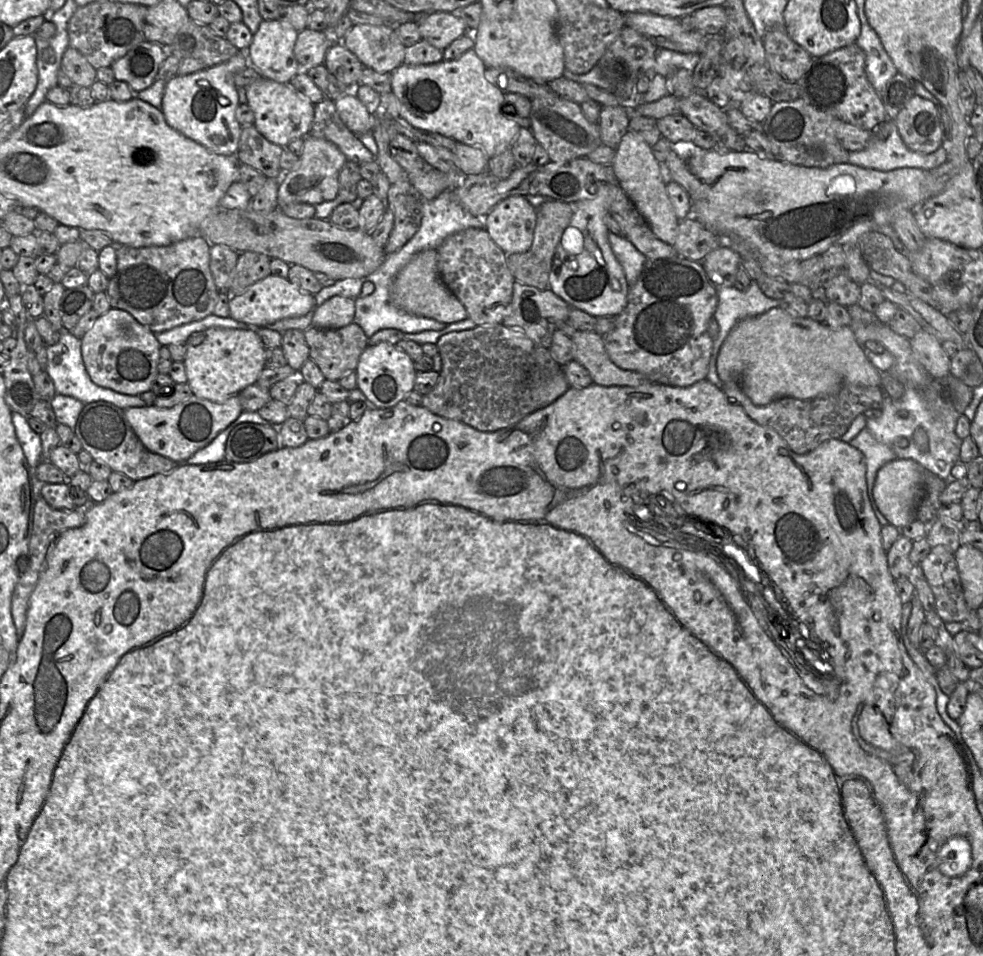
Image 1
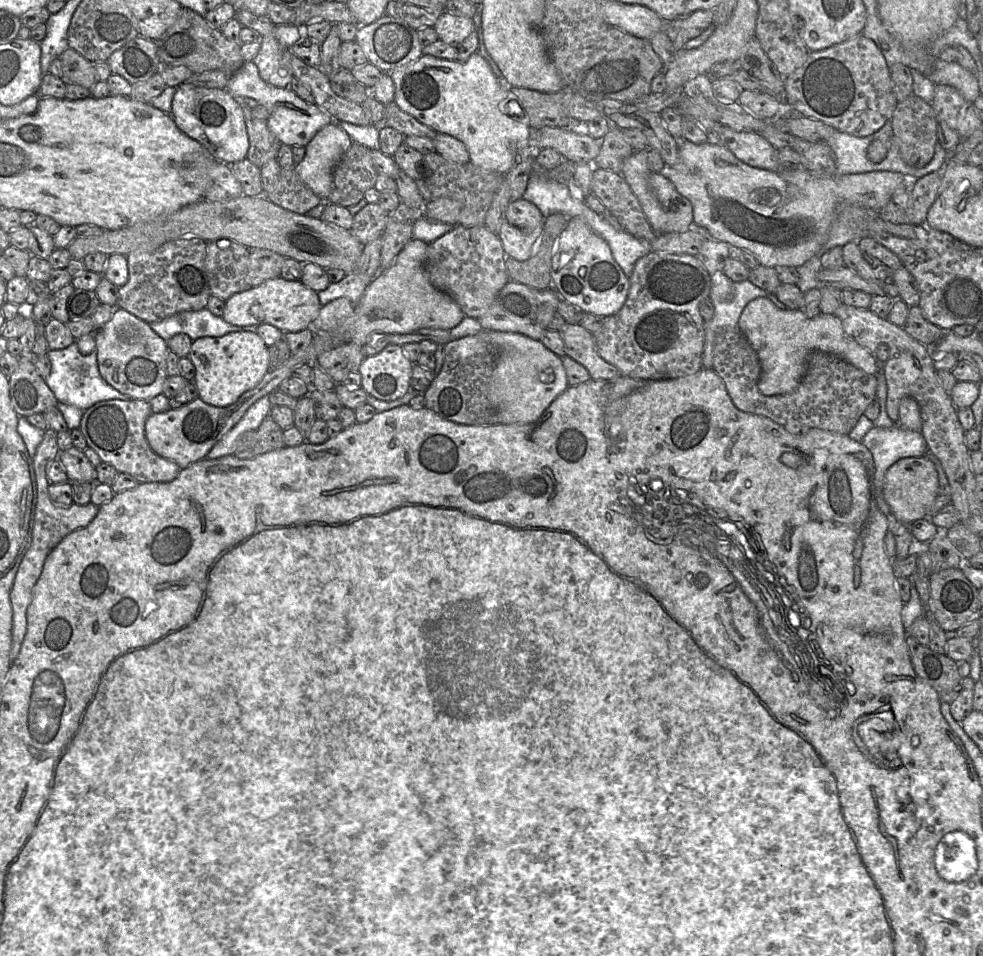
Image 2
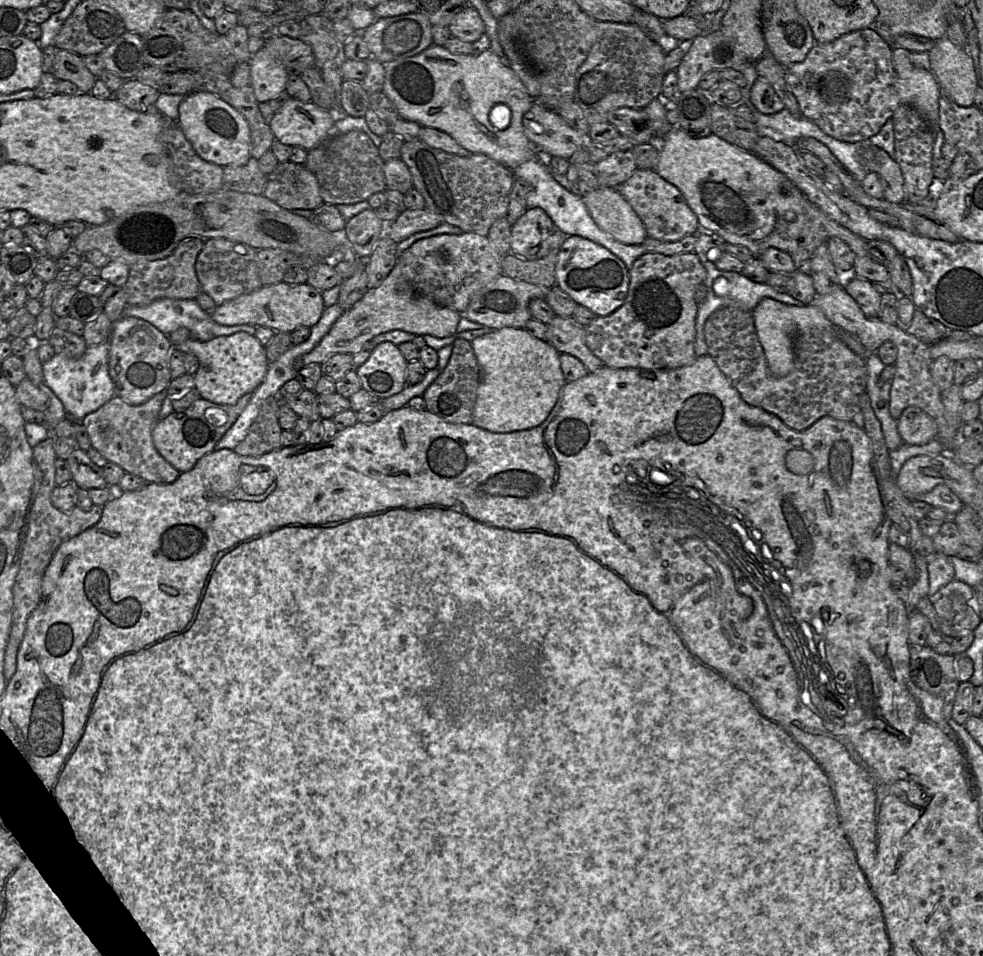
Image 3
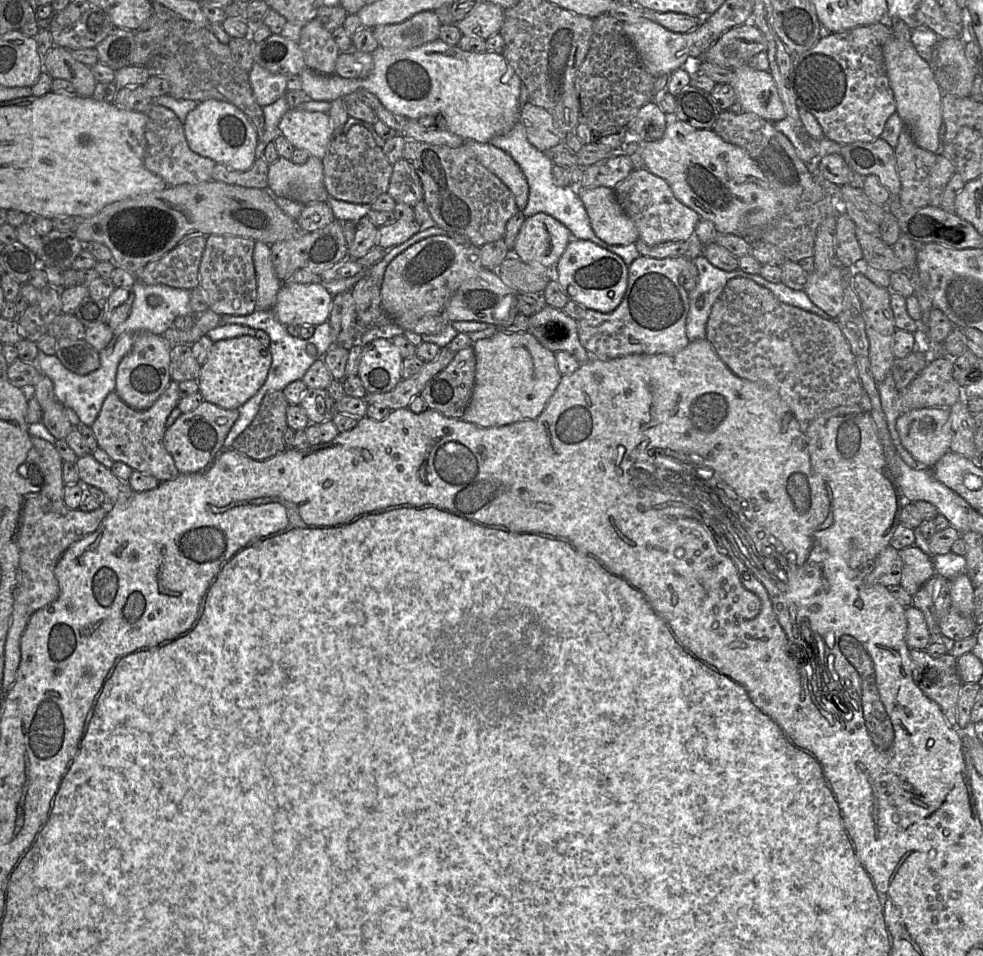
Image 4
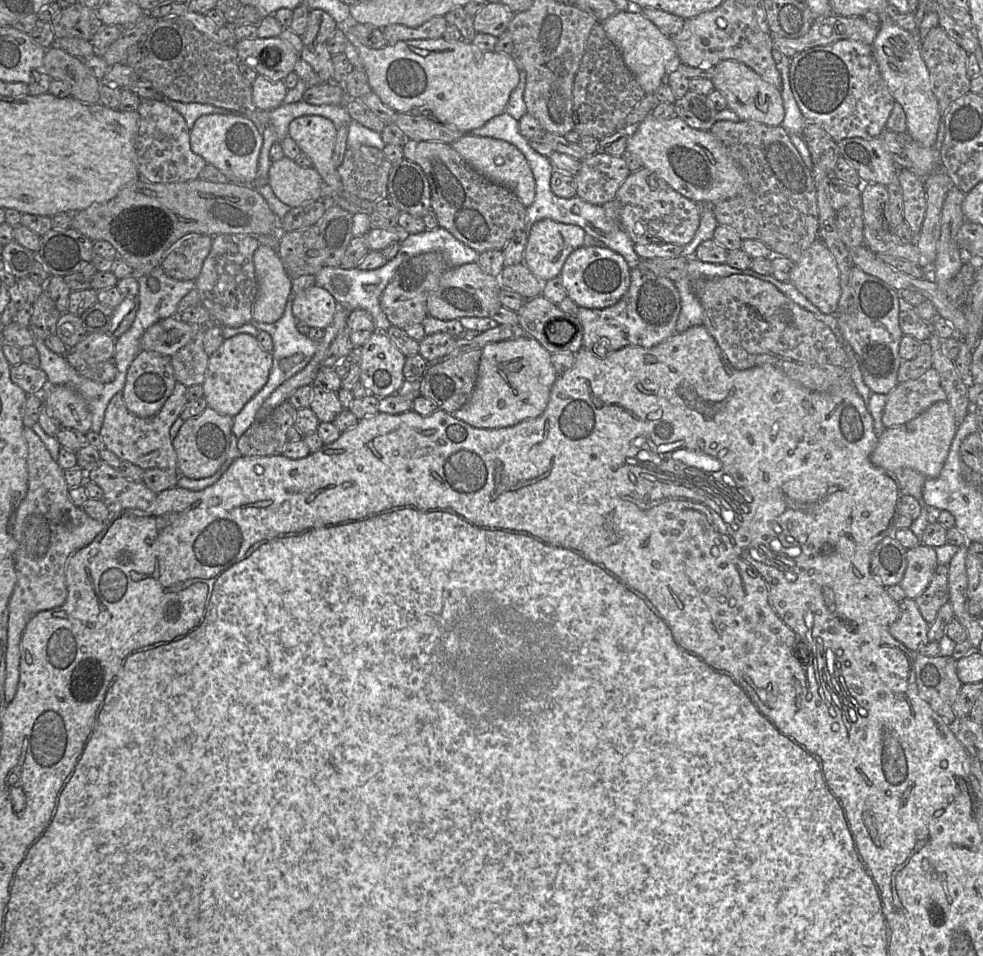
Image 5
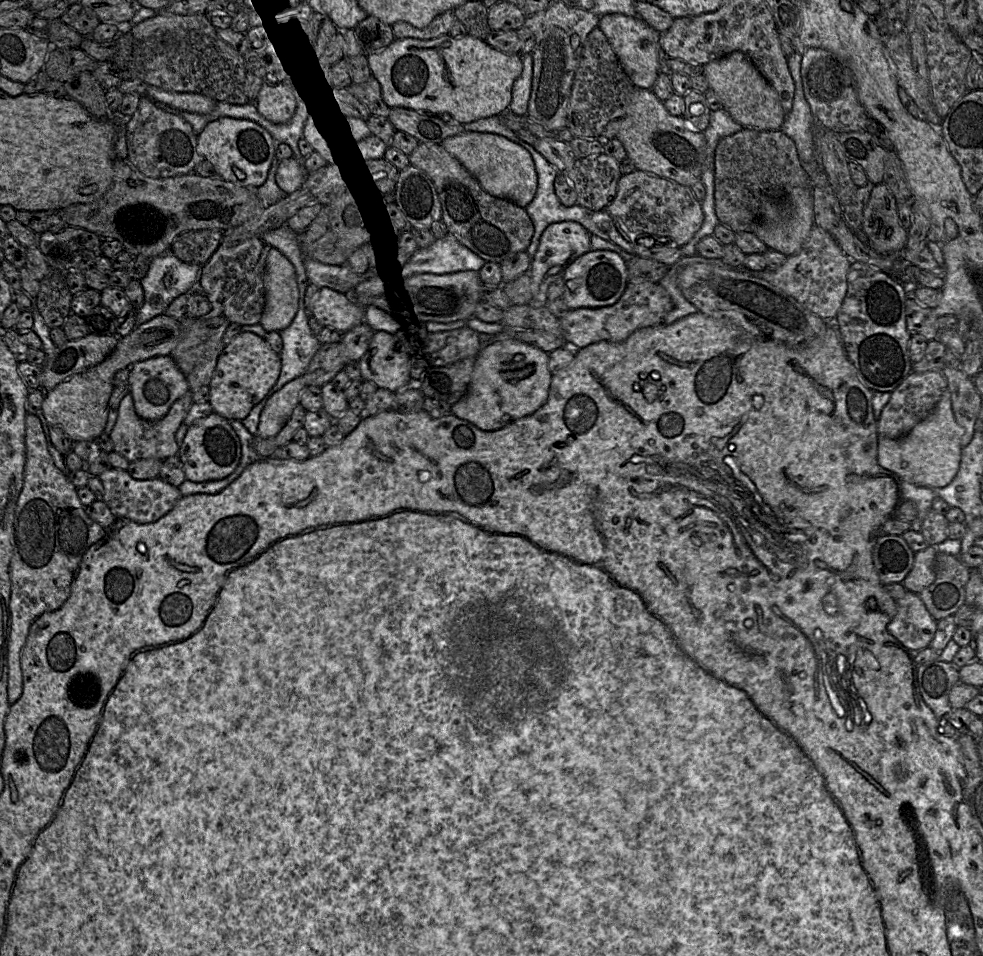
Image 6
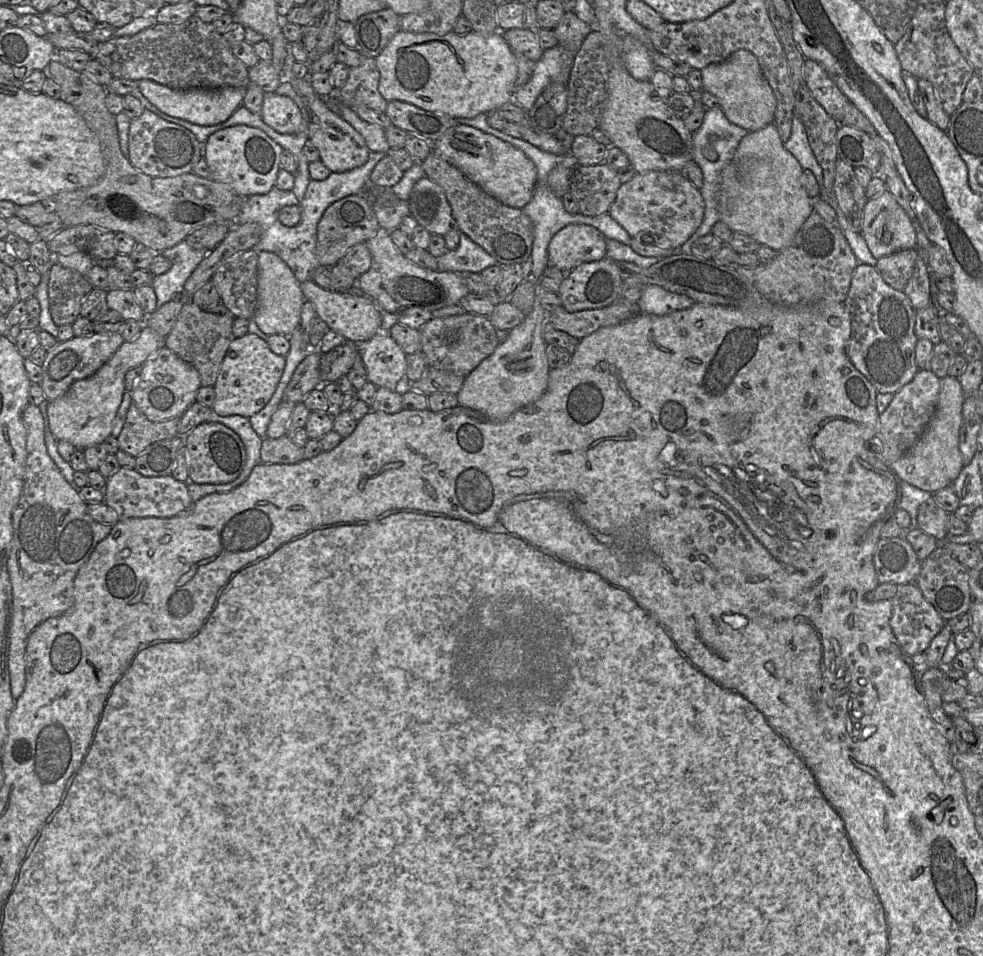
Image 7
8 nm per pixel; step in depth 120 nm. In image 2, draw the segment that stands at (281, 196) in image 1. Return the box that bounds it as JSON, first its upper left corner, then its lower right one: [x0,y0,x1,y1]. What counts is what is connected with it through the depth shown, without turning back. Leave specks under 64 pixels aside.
[294,123,352,200]

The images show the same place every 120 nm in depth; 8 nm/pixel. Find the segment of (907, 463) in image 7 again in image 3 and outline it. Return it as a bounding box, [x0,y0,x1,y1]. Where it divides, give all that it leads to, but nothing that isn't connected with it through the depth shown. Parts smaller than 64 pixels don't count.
[898,406,938,445]

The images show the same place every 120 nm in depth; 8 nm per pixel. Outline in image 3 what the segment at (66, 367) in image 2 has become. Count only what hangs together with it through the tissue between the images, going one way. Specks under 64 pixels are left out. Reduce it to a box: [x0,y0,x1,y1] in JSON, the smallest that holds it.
[43,341,116,422]

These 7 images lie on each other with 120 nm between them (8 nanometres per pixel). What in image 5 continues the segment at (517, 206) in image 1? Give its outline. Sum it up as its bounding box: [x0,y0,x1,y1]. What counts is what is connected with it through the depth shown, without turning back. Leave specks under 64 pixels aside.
[523,220,585,283]

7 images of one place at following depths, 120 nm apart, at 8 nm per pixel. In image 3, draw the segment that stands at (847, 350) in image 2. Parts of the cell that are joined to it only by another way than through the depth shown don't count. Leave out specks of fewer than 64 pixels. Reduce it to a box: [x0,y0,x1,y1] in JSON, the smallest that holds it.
[752,298,872,377]

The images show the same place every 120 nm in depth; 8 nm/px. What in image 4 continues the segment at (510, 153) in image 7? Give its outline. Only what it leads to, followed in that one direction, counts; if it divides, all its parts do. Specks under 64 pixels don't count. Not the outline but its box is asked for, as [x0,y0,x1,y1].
[464,140,529,211]

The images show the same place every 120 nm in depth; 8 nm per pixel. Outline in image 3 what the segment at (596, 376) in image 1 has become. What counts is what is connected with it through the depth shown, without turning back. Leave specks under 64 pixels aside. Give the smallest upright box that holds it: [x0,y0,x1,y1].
[545,315,604,373]

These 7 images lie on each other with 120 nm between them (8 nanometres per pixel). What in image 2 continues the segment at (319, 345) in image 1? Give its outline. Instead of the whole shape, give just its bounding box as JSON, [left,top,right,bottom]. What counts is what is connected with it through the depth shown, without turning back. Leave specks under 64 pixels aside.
[314,343,364,384]

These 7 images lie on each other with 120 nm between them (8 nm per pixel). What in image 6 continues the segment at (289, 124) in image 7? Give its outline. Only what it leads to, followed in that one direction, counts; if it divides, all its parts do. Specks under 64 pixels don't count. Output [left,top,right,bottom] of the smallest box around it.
[255,82,295,124]

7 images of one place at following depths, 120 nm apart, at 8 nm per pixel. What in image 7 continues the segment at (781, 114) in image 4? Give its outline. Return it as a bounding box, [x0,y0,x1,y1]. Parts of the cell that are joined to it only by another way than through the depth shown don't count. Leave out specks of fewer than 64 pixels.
[700,50,776,132]

